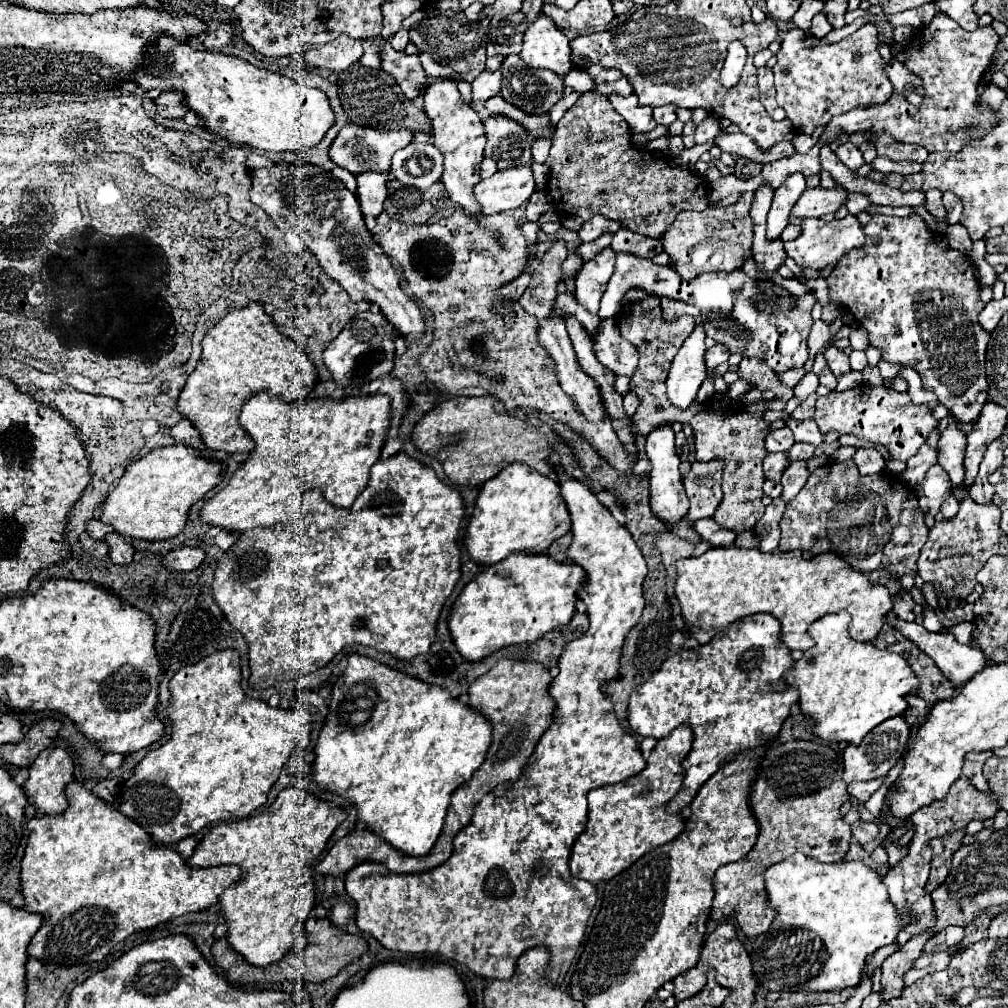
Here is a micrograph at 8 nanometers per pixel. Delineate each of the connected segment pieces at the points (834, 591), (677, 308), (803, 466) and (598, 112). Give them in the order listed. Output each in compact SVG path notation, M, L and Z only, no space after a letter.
M711 547L699 557L677 561L675 595L681 603L683 619L689 623L687 635L699 639L699 643L709 643L713 635L747 615L771 613L781 621L783 643L791 651L813 647L813 639L807 639L807 627L825 613L839 613L843 609L853 615L851 635L857 641L875 641L887 613L893 609L885 585L871 583L869 575L853 569L835 553L805 559L801 551L761 553L759 549Z
M667 297L661 299L661 311L663 311L663 319L665 321L675 321L675 319L679 319L683 315L693 315L693 317L699 315L697 307L691 307L691 305L679 303L679 301L671 301Z
M793 461L789 465L789 469L785 471L785 475L781 477L781 483L783 483L783 501L791 501L801 489L803 485L807 483L809 479L809 471L807 471L807 461Z
M583 93L575 107L571 107L563 115L553 135L553 147L545 163L551 169L549 195L559 213L577 215L585 221L593 219L595 215L605 215L611 221L619 221L621 227L653 239L663 237L667 227L675 221L677 213L703 211L709 203L707 185L699 175L691 173L689 169L671 167L667 165L667 159L663 155L641 151L641 147L635 147L631 143L629 125L625 123L625 119L621 119L621 115L617 115L617 111L613 111L607 95L601 93Z

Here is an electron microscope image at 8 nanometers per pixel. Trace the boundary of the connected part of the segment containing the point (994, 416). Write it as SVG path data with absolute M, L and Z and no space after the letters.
M987 401L983 407L983 413L977 421L977 425L973 427L973 431L967 435L967 451L965 451L965 480L962 486L953 488L953 495L960 503L963 499L964 488L969 488L977 477L979 471L979 463L983 459L983 453L987 449L989 443L993 443L995 439L1001 437L1003 433L1003 425L1007 419L1007 409Z

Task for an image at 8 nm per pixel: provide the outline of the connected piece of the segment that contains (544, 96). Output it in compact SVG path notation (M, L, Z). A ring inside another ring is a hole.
M519 55L505 57L501 65L501 97L531 115L545 115L563 99L563 77L553 71L537 71L521 61Z

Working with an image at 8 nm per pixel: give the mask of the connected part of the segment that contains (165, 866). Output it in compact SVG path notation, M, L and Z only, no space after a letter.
M81 781L67 785L67 799L69 807L63 813L29 821L29 843L21 863L25 909L43 915L43 925L29 945L29 955L43 963L79 965L101 961L119 941L135 931L211 907L227 887L241 879L239 865L193 869L171 845L153 845L153 839L143 827L127 819L115 805L93 795Z

